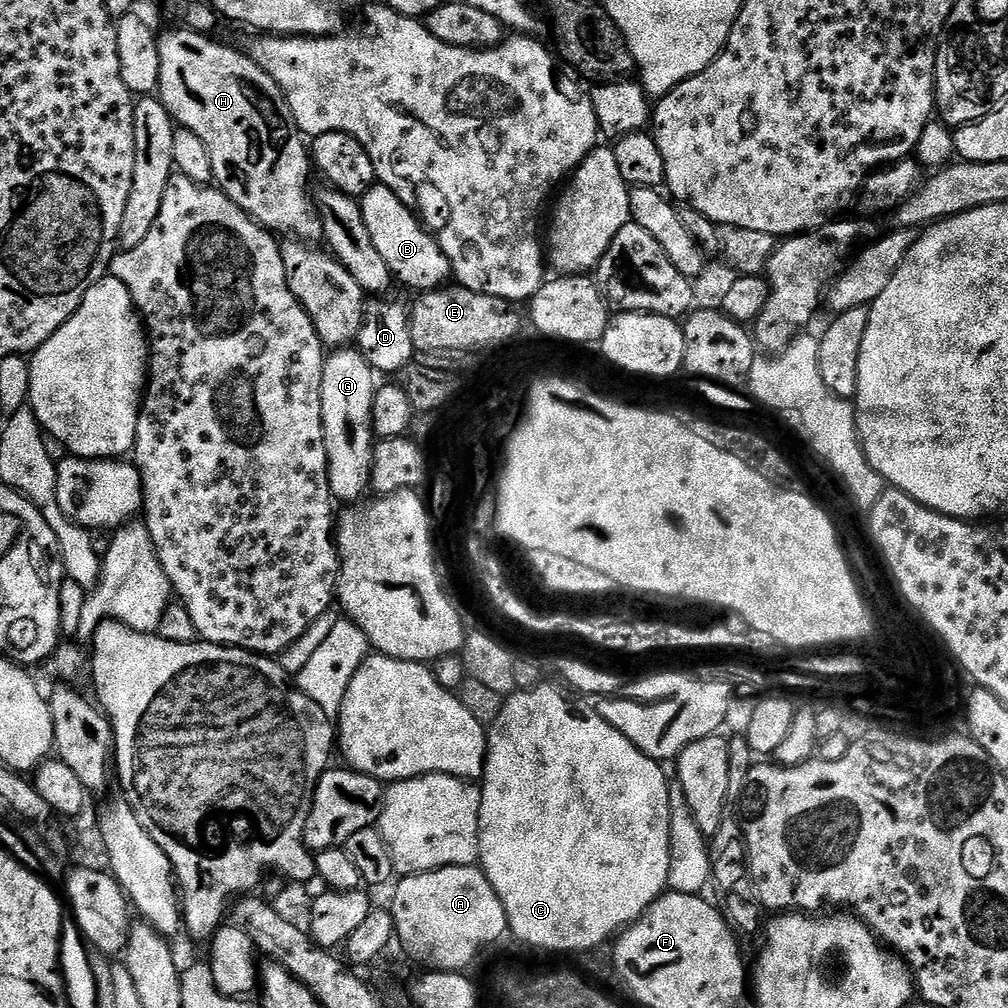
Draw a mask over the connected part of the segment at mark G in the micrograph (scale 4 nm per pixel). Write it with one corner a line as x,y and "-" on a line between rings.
355,347
333,351
324,361
322,374
322,426
328,455
328,485
337,501
356,502
370,488
371,456
374,447
372,403
378,387
366,358

